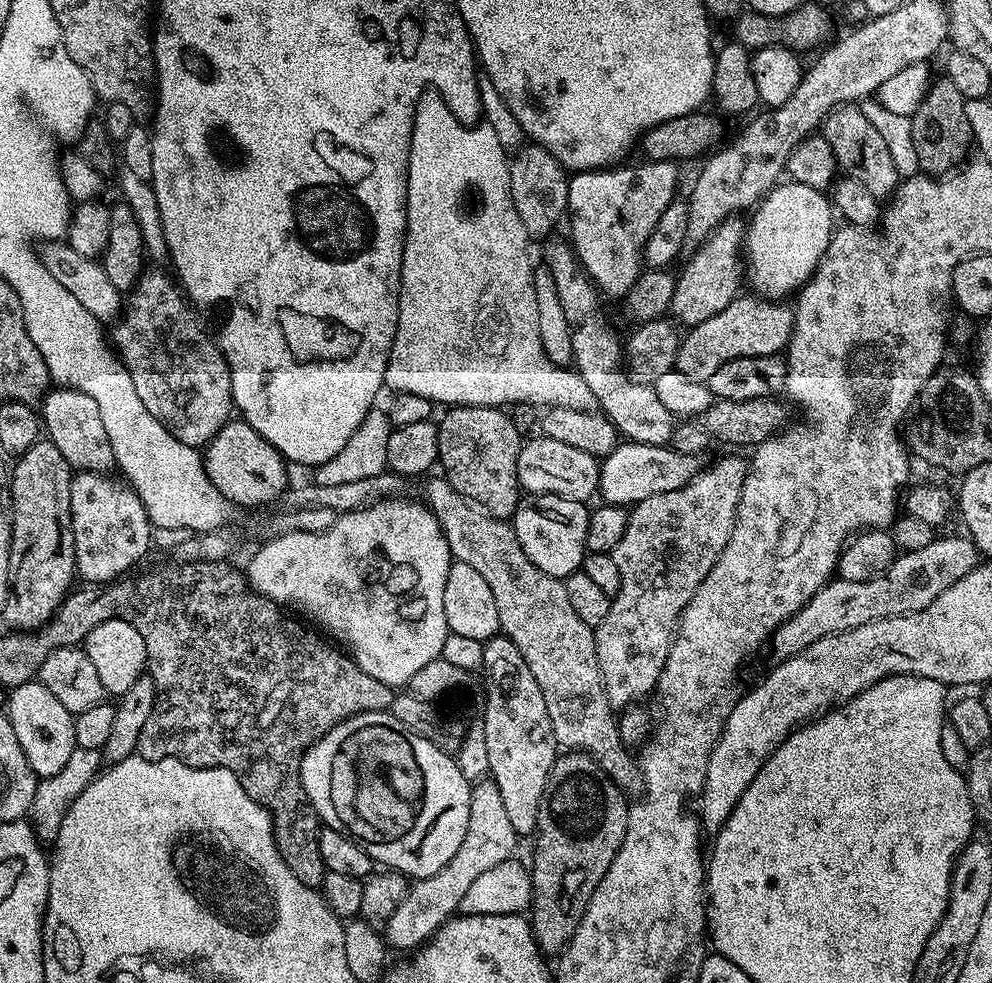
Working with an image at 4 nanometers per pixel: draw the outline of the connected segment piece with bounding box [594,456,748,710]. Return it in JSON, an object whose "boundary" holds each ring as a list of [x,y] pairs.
{"boundary":[[[724,456],[713,468],[701,470],[686,486],[666,494],[654,494],[628,512],[626,534],[622,534],[622,542],[618,542],[611,552],[618,565],[618,574],[622,574],[622,586],[618,594],[611,597],[612,605],[606,618],[594,628],[598,670],[612,710],[627,710],[639,705],[640,699],[655,689],[682,610],[690,598],[694,598],[706,574],[710,574],[736,525],[736,510],[747,473],[745,457]]]}

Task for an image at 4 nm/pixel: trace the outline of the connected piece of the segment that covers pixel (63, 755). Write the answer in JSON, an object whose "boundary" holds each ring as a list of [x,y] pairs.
{"boundary":[[[39,682],[11,689],[7,696],[8,721],[14,726],[14,734],[18,734],[18,742],[37,777],[58,774],[69,761],[71,752],[77,748],[73,713],[68,712],[66,706],[62,706],[62,702],[58,702],[58,698],[54,698],[54,694],[50,694],[50,690]]]}

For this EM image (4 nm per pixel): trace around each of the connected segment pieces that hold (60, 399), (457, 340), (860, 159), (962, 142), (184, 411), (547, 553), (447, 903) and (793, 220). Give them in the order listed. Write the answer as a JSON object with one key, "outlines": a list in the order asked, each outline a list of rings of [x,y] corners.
{"outlines":[[[[56,386],[45,392],[38,411],[46,439],[58,446],[62,458],[66,458],[73,470],[108,474],[116,468],[114,446],[110,446],[106,426],[102,426],[102,413],[98,411],[98,406],[94,398],[90,398],[90,394],[82,394],[76,388]]],[[[435,90],[424,92],[416,103],[416,113],[412,119],[412,141],[410,142],[410,162],[408,163],[408,189],[406,190],[406,230],[404,231],[404,253],[402,254],[402,274],[400,275],[400,301],[398,302],[398,330],[390,350],[384,382],[393,393],[418,394],[431,400],[433,405],[463,406],[466,408],[499,408],[514,404],[532,404],[537,410],[565,407],[569,410],[585,411],[586,389],[578,372],[571,367],[552,364],[543,350],[538,332],[538,311],[535,298],[535,271],[532,256],[528,253],[530,235],[522,218],[515,210],[510,198],[509,153],[498,142],[494,130],[483,122],[477,128],[467,128],[460,124],[452,113],[453,105]]],[[[841,105],[821,124],[820,134],[830,144],[837,167],[847,176],[865,186],[879,200],[889,199],[900,183],[894,159],[876,127],[868,122],[864,111],[857,105]]],[[[946,78],[933,79],[928,86],[928,93],[922,98],[918,110],[911,117],[912,138],[918,166],[921,173],[933,178],[948,175],[959,169],[969,159],[968,147],[973,147],[970,122],[966,118],[965,98],[958,94],[954,82]]],[[[164,270],[145,271],[136,281],[130,293],[132,305],[123,309],[122,315],[111,325],[110,340],[114,351],[126,366],[130,378],[134,378],[134,390],[142,398],[146,410],[162,422],[162,426],[178,442],[197,450],[203,449],[234,416],[232,383],[226,358],[220,352],[219,343],[204,333],[200,320],[195,316],[193,305],[178,287],[177,281]]],[[[529,495],[521,499],[516,515],[510,523],[516,529],[516,537],[525,556],[538,570],[554,577],[563,578],[583,565],[588,542],[587,503],[567,500],[561,496]]],[[[490,778],[473,787],[470,798],[470,820],[466,826],[466,838],[462,838],[462,846],[458,846],[458,854],[438,874],[425,880],[417,880],[409,887],[406,898],[394,914],[382,925],[382,936],[389,949],[409,948],[415,950],[431,940],[432,935],[460,910],[466,889],[473,884],[478,874],[498,866],[498,862],[513,859],[518,837],[506,810],[502,806],[502,794],[498,794],[498,786]]],[[[781,182],[752,214],[752,224],[750,220],[742,245],[746,260],[748,252],[746,276],[752,279],[751,291],[775,301],[791,297],[807,284],[832,240],[833,205],[825,193],[810,186]]]]}

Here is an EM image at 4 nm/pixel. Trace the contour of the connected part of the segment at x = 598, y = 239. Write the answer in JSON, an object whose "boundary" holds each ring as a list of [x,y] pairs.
{"boundary":[[[649,160],[640,162],[637,168],[624,167],[613,166],[575,173],[568,182],[566,211],[567,219],[572,219],[571,249],[575,252],[583,273],[604,296],[606,294],[616,298],[623,298],[640,277],[644,247],[654,226],[658,226],[658,218],[662,218],[664,211],[677,199],[676,179],[680,176],[676,169],[679,167],[671,160]]]}

